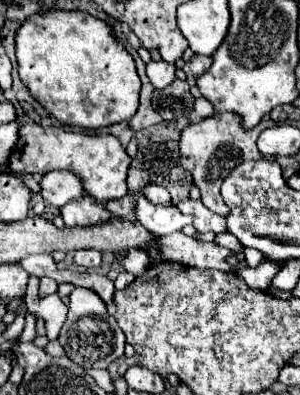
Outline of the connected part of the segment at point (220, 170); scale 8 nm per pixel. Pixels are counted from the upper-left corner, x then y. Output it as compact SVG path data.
M216 112L210 118L204 118L202 122L190 124L182 130L180 136L180 162L182 166L192 174L194 184L200 188L202 192L202 202L204 206L208 206L210 210L226 216L228 214L228 206L216 206L216 182L224 180L234 166L238 166L244 160L262 160L264 156L260 154L256 140L258 134L267 127L269 123L260 122L258 126L244 130L242 128L242 120L238 120L238 116L234 116L234 112Z

